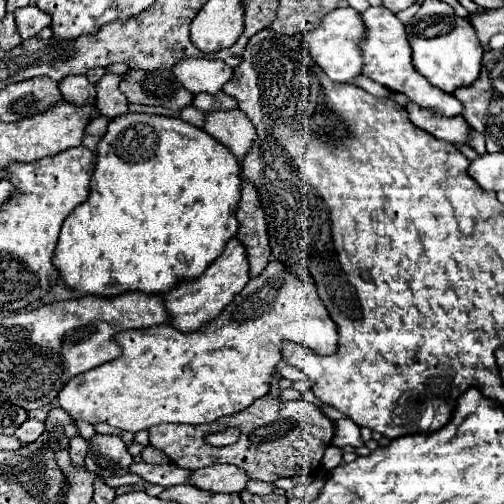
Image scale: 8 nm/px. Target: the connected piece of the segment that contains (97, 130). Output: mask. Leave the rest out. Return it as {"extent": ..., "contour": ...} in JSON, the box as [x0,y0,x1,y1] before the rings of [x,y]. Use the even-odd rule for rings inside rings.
{"extent":[85,116,111,136],"contour":[[[95,116],[95,118],[85,126],[85,136],[101,136],[101,134],[105,132],[109,120],[111,120],[111,118],[107,118],[107,116]]]}

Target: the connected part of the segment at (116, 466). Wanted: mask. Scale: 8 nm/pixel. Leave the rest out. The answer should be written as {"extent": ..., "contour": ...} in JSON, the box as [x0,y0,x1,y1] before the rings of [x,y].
{"extent":[85,434,133,478],"contour":[[[97,434],[89,442],[91,442],[91,450],[87,452],[85,458],[87,470],[97,474],[99,478],[129,474],[129,464],[133,462],[133,458],[119,436]]]}

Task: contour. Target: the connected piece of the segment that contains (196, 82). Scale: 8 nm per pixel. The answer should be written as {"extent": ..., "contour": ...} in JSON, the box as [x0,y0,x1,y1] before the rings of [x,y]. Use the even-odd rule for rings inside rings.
{"extent":[171,58,233,94],"contour":[[[187,58],[179,60],[171,68],[175,80],[191,94],[199,92],[219,92],[223,84],[231,78],[233,70],[221,60],[207,60],[207,58]]]}

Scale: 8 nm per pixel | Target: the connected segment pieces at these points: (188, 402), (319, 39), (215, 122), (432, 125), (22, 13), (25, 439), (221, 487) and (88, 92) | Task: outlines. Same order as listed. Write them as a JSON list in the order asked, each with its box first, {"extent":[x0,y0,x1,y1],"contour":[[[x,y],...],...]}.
[{"extent":[59,260,337,432],"contour":[[[275,260],[269,262],[269,266],[265,268],[265,272],[253,280],[247,282],[247,286],[243,288],[243,292],[239,292],[231,304],[227,304],[221,312],[221,316],[209,320],[205,326],[201,326],[199,330],[195,332],[179,332],[175,330],[171,324],[159,324],[159,326],[151,326],[151,328],[143,328],[143,330],[125,330],[121,334],[115,336],[115,342],[121,346],[121,356],[107,362],[107,364],[101,364],[89,372],[83,372],[83,374],[77,374],[75,378],[71,378],[63,390],[59,392],[59,404],[61,408],[77,422],[89,422],[89,424],[109,424],[109,426],[115,426],[119,430],[127,430],[127,432],[139,432],[139,430],[149,430],[151,426],[157,426],[157,424],[163,424],[163,422],[175,422],[175,424],[205,424],[205,422],[213,422],[221,416],[229,416],[233,412],[239,412],[247,406],[253,404],[253,400],[265,396],[269,392],[269,378],[273,376],[273,372],[277,370],[277,362],[281,360],[281,352],[279,352],[279,344],[283,340],[291,340],[291,342],[297,342],[297,344],[303,344],[305,348],[313,350],[313,352],[319,352],[321,356],[327,356],[327,354],[333,354],[337,350],[337,326],[333,324],[333,320],[329,318],[325,306],[321,304],[319,300],[319,294],[317,294],[317,288],[313,284],[313,280],[309,280],[309,276],[293,276],[291,272],[285,272],[285,266],[283,264],[277,264]]]},{"extent":[305,8,365,82],"contour":[[[337,8],[321,20],[321,24],[305,34],[305,48],[309,56],[321,66],[321,70],[333,80],[333,82],[355,82],[355,78],[361,74],[363,68],[363,52],[361,42],[365,38],[365,22],[361,18],[361,12],[355,8]]]},{"extent":[205,110,255,160],"contour":[[[215,110],[205,114],[205,132],[227,144],[231,152],[241,160],[255,136],[253,124],[241,114],[241,110]]]},{"extent":[407,104,471,144],"contour":[[[417,104],[407,106],[409,120],[417,126],[429,132],[431,136],[437,136],[439,140],[451,142],[451,144],[469,144],[471,140],[471,126],[465,122],[463,116],[445,118],[437,112],[429,112],[427,108],[417,108]]]},{"extent":[17,6,51,38],"contour":[[[23,6],[17,8],[17,28],[23,38],[33,38],[37,36],[45,26],[51,24],[51,16],[41,12],[37,6]]]},{"extent":[15,420,45,444],"contour":[[[27,420],[17,432],[15,436],[21,440],[21,444],[29,444],[33,440],[37,440],[37,436],[45,430],[45,424],[41,420]]]},{"extent":[193,464,249,494],"contour":[[[215,464],[193,472],[193,486],[199,486],[201,490],[209,492],[239,494],[245,490],[247,482],[249,482],[247,472],[233,464],[221,464],[221,466]]]},{"extent":[61,76,95,106],"contour":[[[69,76],[61,82],[61,92],[67,102],[75,102],[75,106],[89,106],[95,100],[95,86],[89,84],[85,76]]]}]

